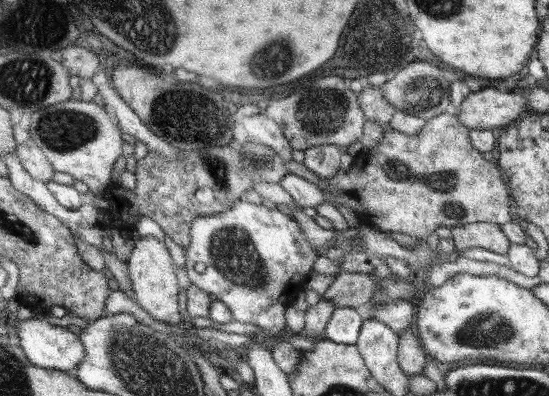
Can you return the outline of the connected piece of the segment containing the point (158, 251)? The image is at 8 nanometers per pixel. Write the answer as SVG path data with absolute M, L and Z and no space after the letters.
M146 236L136 240L127 264L136 303L156 321L181 325L182 315L178 311L178 279L172 261L170 253L160 241L152 236Z

